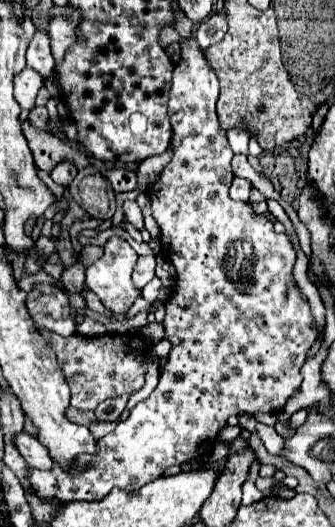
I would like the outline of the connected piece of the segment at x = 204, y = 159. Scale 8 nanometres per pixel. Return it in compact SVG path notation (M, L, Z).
M194 36L180 40L180 62L174 66L168 96L174 156L160 178L150 186L148 196L152 202L152 216L162 232L162 250L178 272L178 282L166 302L164 316L166 338L172 342L172 352L164 364L156 390L132 408L130 416L118 422L110 434L98 440L98 454L80 458L80 462L92 464L90 470L78 476L64 474L60 466L54 466L50 472L30 470L28 478L32 488L40 496L56 496L64 504L74 500L100 500L112 488L136 492L144 484L160 478L166 468L200 456L202 446L206 452L232 414L280 412L300 390L300 368L318 336L308 300L292 276L296 252L288 236L276 234L272 222L266 216L254 214L248 202L236 202L228 196L234 178L230 168L234 152L228 146L226 130L218 126L216 118L218 76L208 64L206 50L200 48Z

